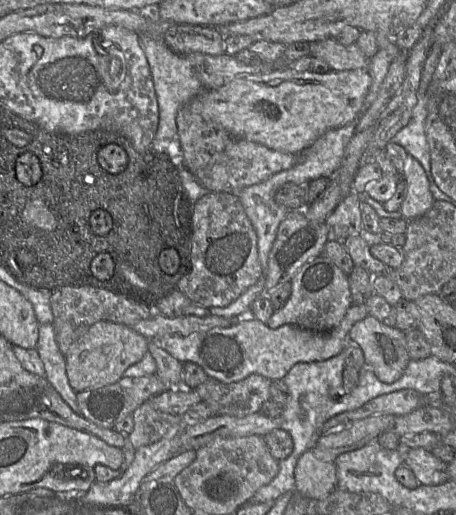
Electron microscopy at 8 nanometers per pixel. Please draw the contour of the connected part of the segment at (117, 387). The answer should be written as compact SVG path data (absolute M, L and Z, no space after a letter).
M155 374L142 377L122 377L119 381L95 389L77 392L77 404L82 415L94 424L112 429L115 424L125 418L152 397L167 391L167 385Z

